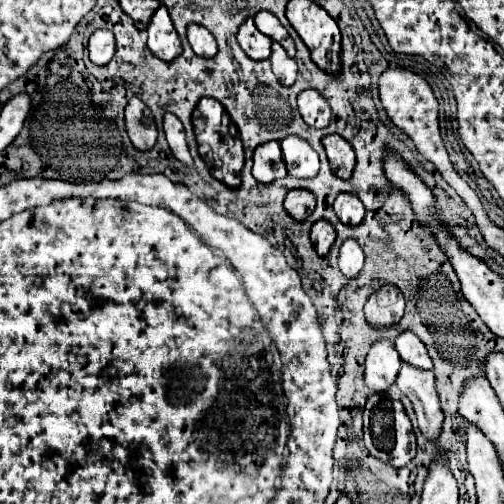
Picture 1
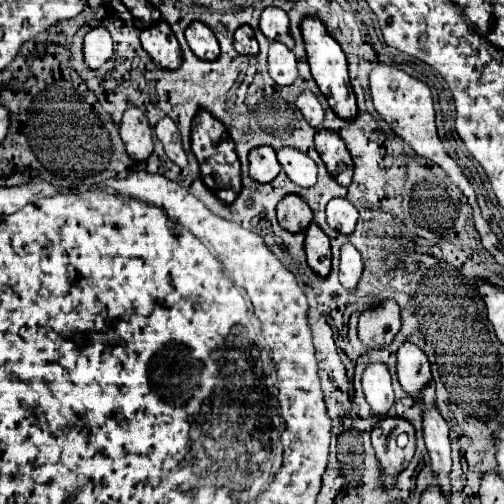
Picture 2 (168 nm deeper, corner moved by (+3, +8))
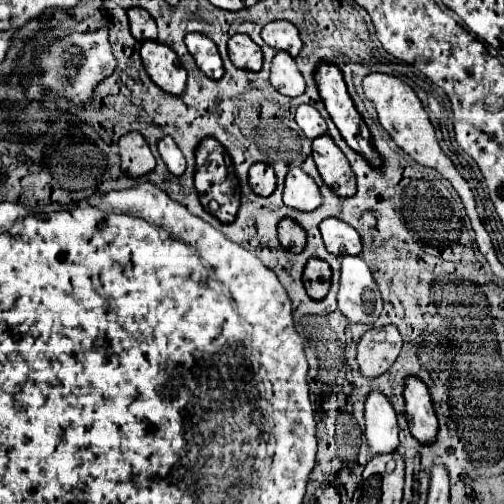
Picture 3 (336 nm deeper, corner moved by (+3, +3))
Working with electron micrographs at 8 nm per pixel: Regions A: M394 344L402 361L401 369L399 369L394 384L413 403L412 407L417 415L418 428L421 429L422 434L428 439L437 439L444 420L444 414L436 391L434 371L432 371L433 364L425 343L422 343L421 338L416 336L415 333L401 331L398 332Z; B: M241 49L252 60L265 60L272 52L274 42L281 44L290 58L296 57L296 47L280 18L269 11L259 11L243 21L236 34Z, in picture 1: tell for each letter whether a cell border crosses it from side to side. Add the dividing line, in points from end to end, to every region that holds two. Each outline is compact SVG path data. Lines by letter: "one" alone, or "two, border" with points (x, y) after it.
A: two, border (402, 362), (406, 361), (417, 367), (431, 370)
B: two, border (254, 17), (255, 25), (274, 41)

